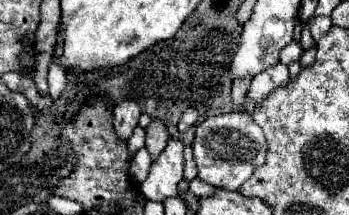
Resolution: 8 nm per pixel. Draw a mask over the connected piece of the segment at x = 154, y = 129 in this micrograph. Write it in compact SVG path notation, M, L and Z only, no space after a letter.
M154 120L148 128L146 128L146 148L152 156L152 162L156 162L156 158L162 154L164 146L168 142L168 132L162 120Z

